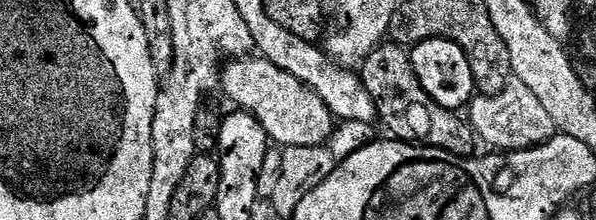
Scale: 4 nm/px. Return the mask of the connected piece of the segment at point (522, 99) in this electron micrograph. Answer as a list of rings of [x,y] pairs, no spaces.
[[[512,79],[504,87],[504,91],[500,91],[491,97],[475,96],[468,106],[468,124],[474,130],[479,142],[487,141],[494,151],[513,151],[515,149],[534,149],[538,145],[544,144],[555,137],[556,130],[552,123],[552,115],[548,115],[548,111],[540,104],[540,99],[536,99],[536,95],[532,95],[532,91],[528,91],[528,87],[524,87],[524,83],[520,83],[517,79]]]

